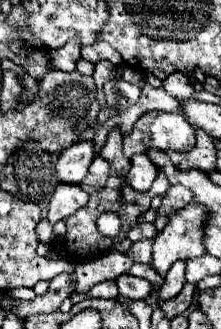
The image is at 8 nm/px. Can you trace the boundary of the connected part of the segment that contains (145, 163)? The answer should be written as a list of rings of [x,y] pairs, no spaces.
[[[138,153],[132,157],[128,181],[136,191],[148,191],[152,181],[156,179],[156,171],[158,171],[158,167],[152,165],[150,157],[146,153]]]

